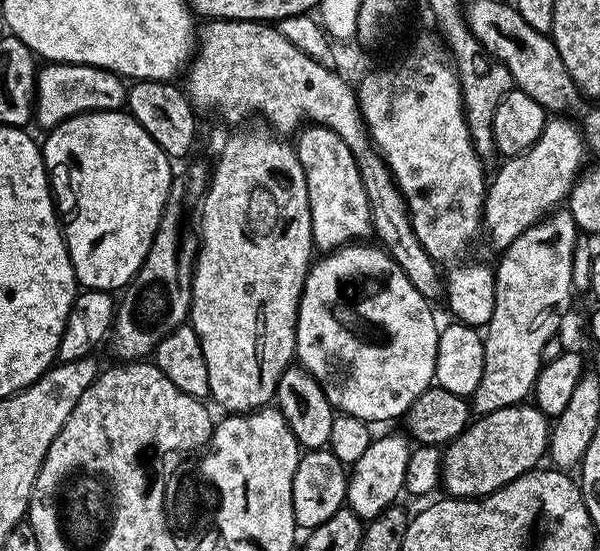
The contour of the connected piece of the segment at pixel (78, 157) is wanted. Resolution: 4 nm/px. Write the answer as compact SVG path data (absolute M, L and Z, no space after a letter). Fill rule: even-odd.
M125 110L81 112L48 129L46 136L49 137L45 144L43 140L40 145L41 157L49 173L49 187L55 197L59 223L78 285L82 289L97 288L100 292L124 289L143 266L165 203L169 201L169 189L175 183L173 168L169 165L171 157Z

